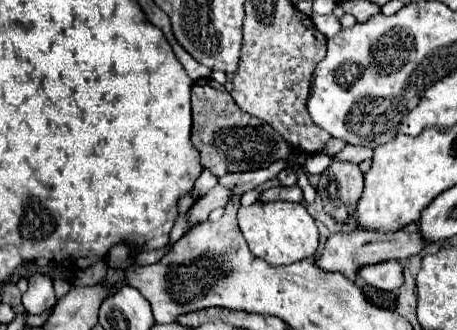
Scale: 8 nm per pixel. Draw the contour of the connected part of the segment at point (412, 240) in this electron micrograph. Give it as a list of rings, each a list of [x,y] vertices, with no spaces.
[[[408,223],[392,233],[378,233],[378,231],[350,231],[350,233],[346,233],[346,231],[342,231],[342,233],[328,237],[322,255],[316,257],[316,265],[322,271],[338,271],[344,277],[348,277],[350,281],[354,281],[358,269],[364,265],[374,265],[380,261],[402,261],[402,259],[408,259],[408,257],[420,253],[426,247],[428,245],[422,241],[416,223]]]

